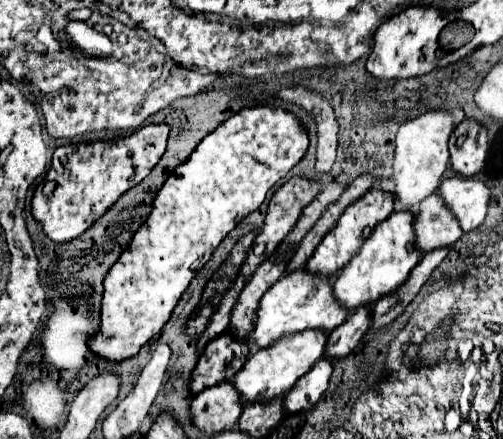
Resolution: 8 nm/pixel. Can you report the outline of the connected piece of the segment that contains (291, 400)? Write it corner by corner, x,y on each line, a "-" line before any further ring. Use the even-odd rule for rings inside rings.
321,358
321,360
293,386
293,390
289,390
289,392
285,394
285,398
283,398
285,412
287,412
287,414
299,414
299,412
311,410
311,408
317,404
317,400
323,396
323,392
327,390
331,372
333,372
331,360

